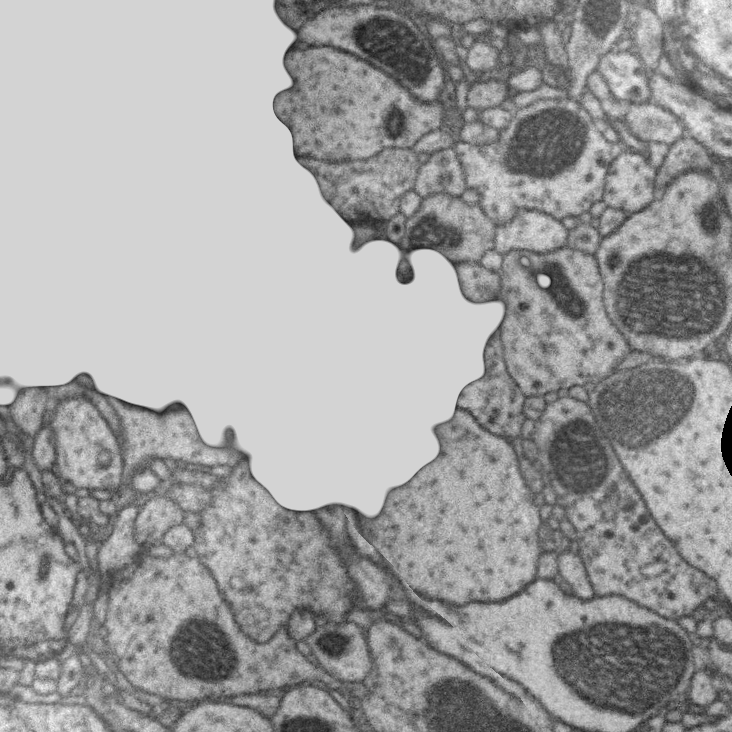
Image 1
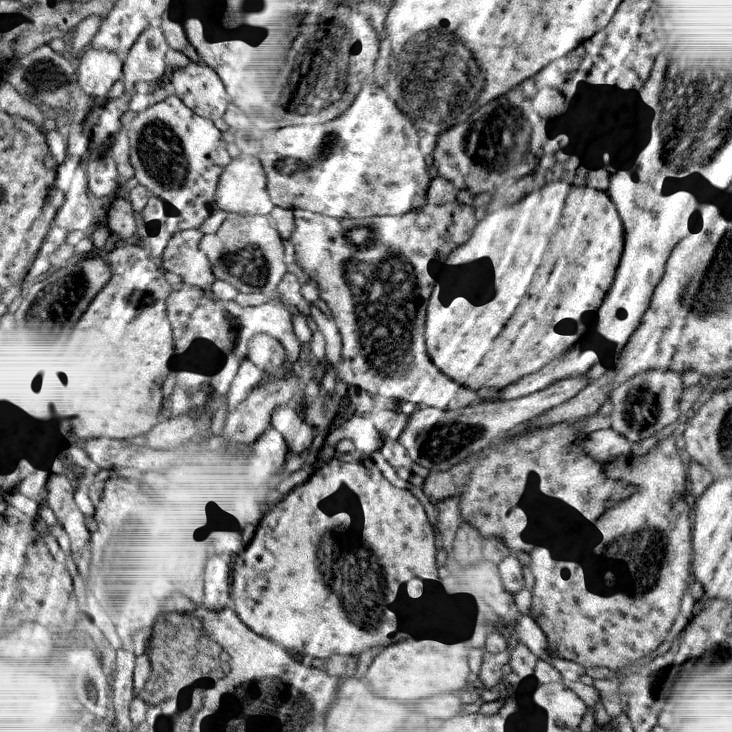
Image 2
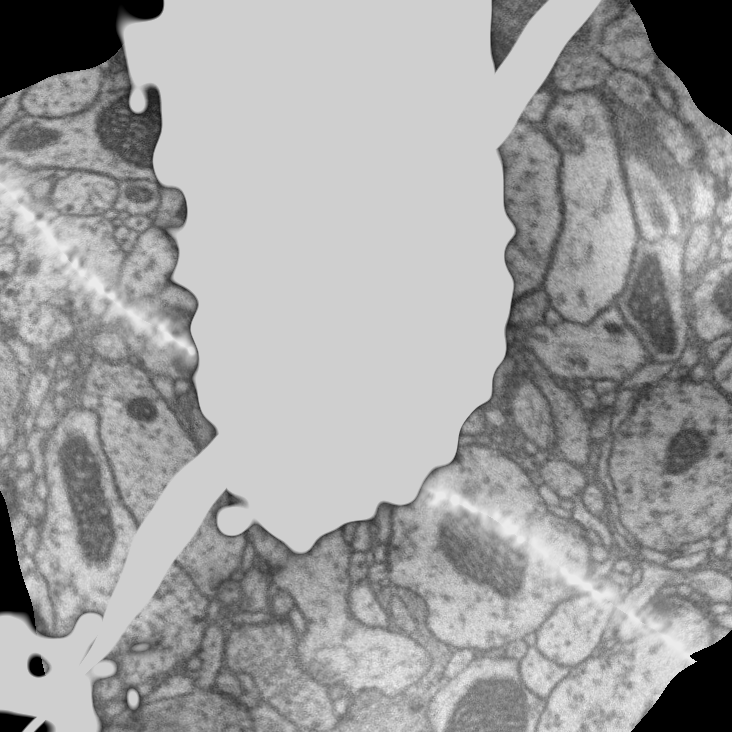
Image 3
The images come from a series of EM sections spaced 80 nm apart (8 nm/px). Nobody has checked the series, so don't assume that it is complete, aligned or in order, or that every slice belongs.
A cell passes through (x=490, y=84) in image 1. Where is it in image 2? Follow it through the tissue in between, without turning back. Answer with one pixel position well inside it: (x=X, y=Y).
(x=123, y=219)

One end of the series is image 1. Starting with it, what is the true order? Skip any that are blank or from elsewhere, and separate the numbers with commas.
1, 2, 3

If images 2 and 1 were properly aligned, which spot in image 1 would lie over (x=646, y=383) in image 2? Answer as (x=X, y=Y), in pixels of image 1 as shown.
(x=365, y=652)

